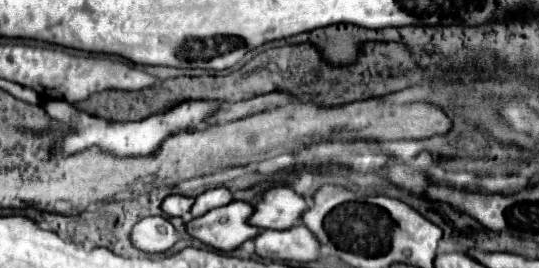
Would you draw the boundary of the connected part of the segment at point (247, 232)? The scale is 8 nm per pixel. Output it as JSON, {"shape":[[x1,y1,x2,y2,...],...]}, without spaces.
{"shape":[[231,202,217,210,209,210,201,218,187,222,187,232,211,248,231,252,249,238,255,238,261,228,249,222,253,206,247,202]]}

